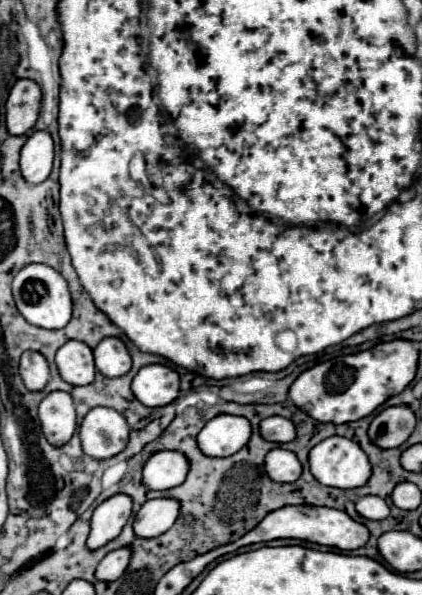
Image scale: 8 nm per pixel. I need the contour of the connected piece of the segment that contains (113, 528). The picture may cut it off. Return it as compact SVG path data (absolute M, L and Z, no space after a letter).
M116 493L108 497L104 503L100 503L94 509L94 515L90 519L92 531L88 535L86 545L90 549L98 549L120 535L122 527L130 519L132 513L132 497L126 493Z

